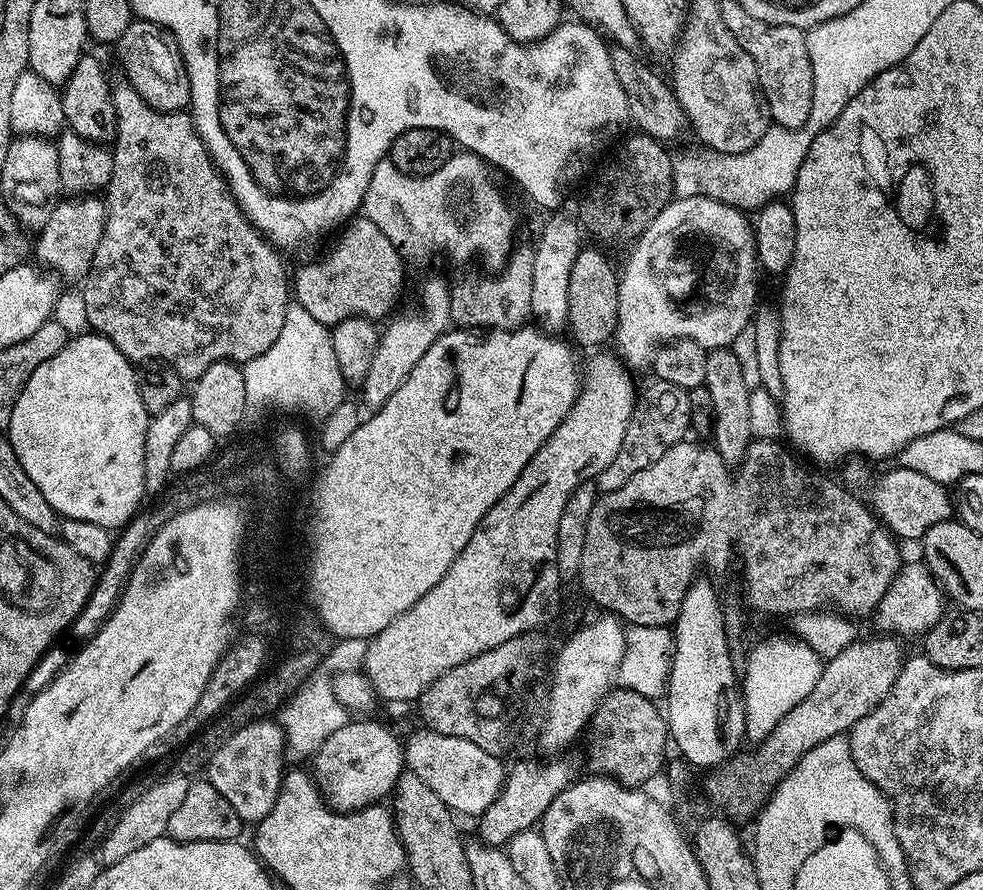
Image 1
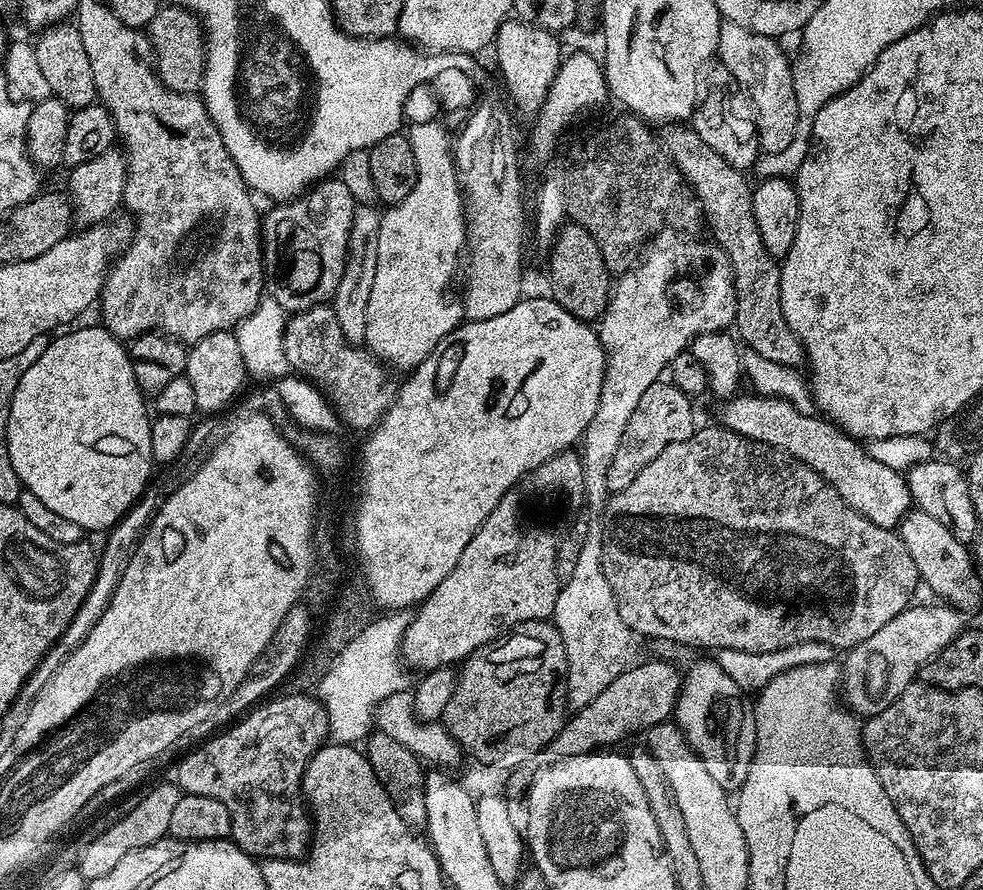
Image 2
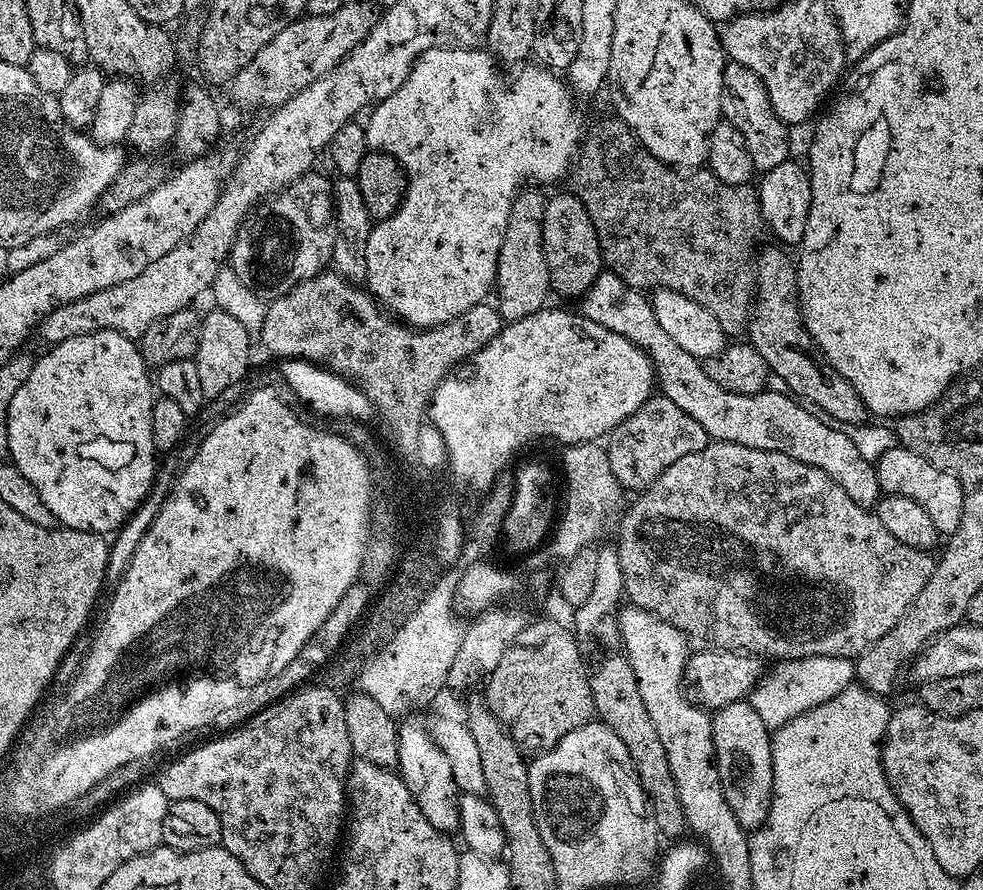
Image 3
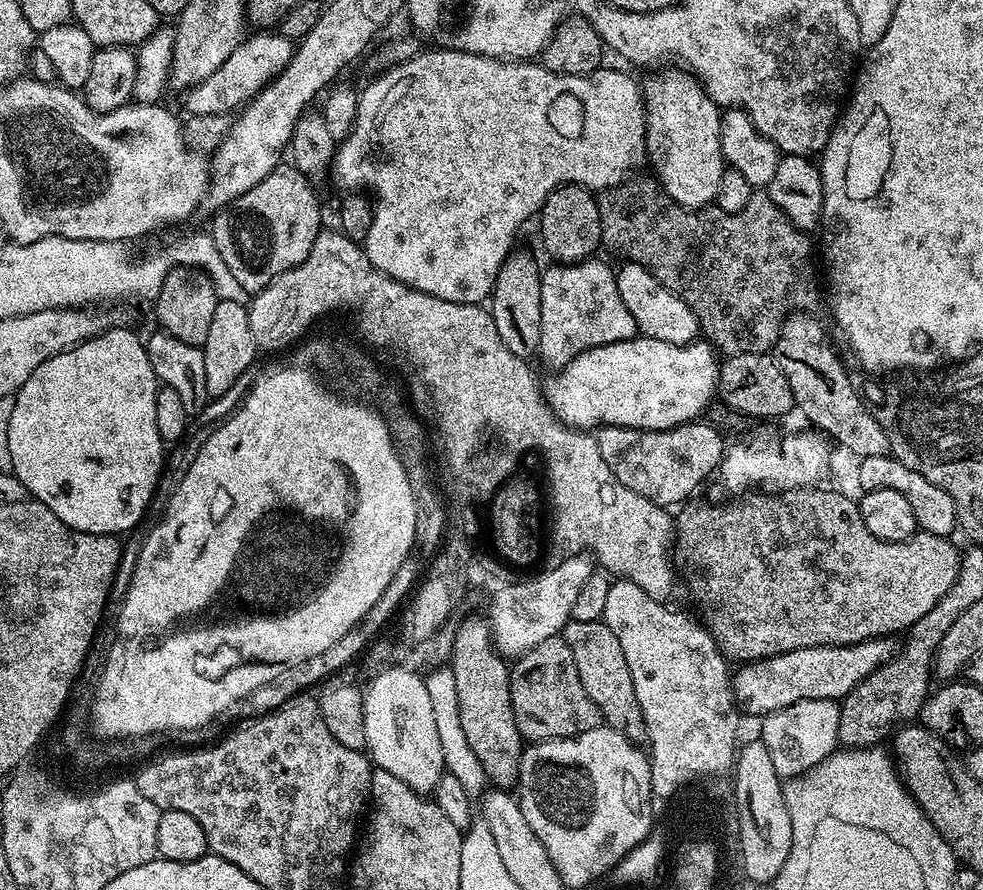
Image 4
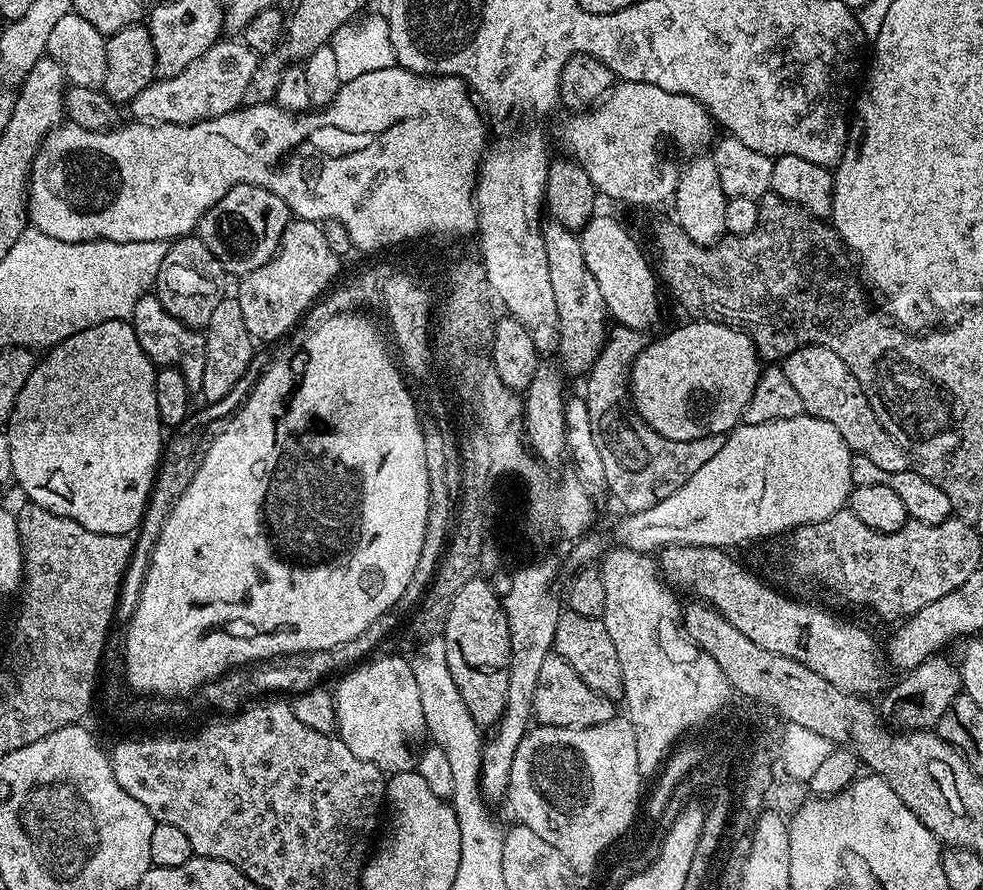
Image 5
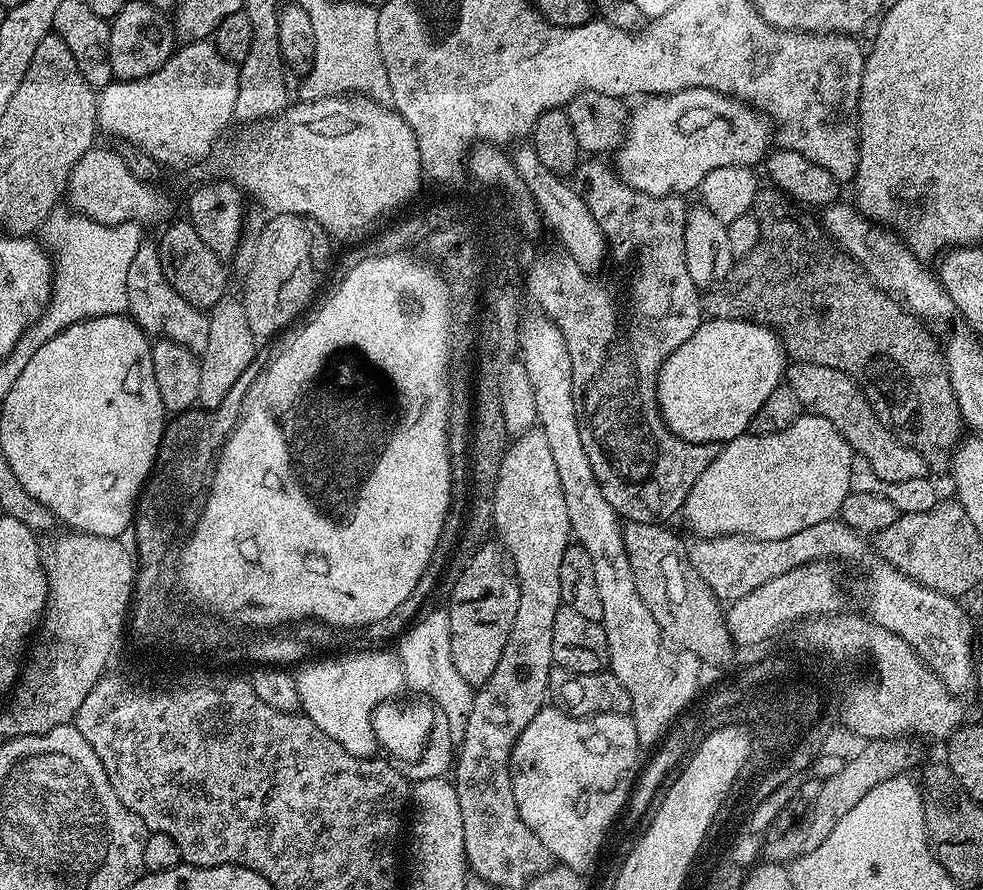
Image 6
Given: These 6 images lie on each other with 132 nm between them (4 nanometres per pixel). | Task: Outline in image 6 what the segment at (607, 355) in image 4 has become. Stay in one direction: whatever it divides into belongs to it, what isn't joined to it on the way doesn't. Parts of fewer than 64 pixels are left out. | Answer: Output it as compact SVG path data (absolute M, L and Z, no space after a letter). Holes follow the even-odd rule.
M705 319L666 358L656 383L660 413L676 436L699 444L723 445L751 429L758 406L786 376L786 353L771 328L750 320Z

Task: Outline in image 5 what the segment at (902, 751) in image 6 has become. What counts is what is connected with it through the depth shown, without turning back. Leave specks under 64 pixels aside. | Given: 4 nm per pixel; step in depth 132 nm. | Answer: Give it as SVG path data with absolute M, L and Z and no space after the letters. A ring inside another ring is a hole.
M940 654L932 655L929 660L923 660L918 667L905 671L901 675L904 677L879 697L881 700L878 700L878 711L893 729L905 732L935 729L942 714L946 714L950 702L954 702L954 698L961 695L962 685L957 665L947 664L942 657Z

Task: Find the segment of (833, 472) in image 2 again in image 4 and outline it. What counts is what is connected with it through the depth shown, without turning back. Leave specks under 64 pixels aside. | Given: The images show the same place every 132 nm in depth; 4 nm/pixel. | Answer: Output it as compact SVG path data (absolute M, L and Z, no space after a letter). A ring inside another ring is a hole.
M589 258L576 264L552 262L541 271L542 282L542 334L538 349L539 359L549 364L549 369L559 370L588 348L597 348L603 344L613 344L617 338L631 338L637 335L638 329L634 314L626 308L622 294L618 292L616 272L604 260Z

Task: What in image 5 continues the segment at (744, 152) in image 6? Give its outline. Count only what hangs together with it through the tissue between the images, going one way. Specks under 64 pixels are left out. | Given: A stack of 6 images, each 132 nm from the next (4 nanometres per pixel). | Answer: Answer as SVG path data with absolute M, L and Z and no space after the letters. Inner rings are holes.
M633 80L617 83L599 104L567 118L569 120L564 124L567 155L577 160L582 170L586 170L586 174L590 174L590 182L594 182L597 193L601 197L609 196L612 200L621 200L624 204L641 204L644 208L650 207L651 204L664 204L667 200L669 203L675 197L680 181L681 165L667 160L660 153L660 143L663 140L672 140L678 151L688 152L687 154L703 153L714 140L714 121L694 98Z

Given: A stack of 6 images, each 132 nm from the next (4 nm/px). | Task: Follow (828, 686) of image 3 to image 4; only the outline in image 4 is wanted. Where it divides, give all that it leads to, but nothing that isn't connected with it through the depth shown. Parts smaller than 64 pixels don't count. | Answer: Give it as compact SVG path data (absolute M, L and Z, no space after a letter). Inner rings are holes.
M802 699L788 710L769 714L761 719L760 739L767 748L777 777L800 778L823 762L839 745L839 703L832 699Z

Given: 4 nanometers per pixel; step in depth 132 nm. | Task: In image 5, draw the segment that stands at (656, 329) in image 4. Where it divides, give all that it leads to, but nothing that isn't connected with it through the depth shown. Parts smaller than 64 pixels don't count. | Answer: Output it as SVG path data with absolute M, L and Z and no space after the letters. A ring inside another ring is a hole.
M593 215L585 228L579 229L582 258L586 258L586 270L594 274L594 282L598 282L598 290L602 290L602 298L608 307L609 317L623 328L635 328L646 332L660 316L660 298L658 288L660 284L655 269L650 268L640 244L615 220L612 216Z

